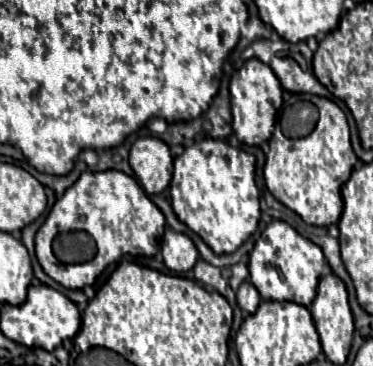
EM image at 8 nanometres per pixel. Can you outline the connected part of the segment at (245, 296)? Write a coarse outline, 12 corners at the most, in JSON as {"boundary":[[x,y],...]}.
{"boundary":[[249,281],[241,283],[237,303],[243,311],[255,313],[259,291]]}

